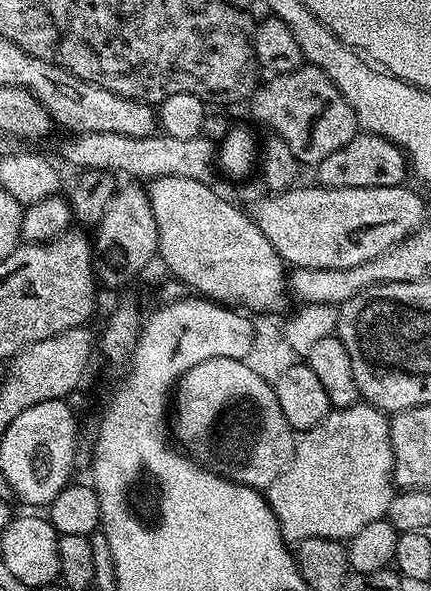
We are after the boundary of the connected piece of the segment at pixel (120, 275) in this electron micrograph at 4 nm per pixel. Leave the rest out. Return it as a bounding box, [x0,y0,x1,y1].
[95,184,159,286]

